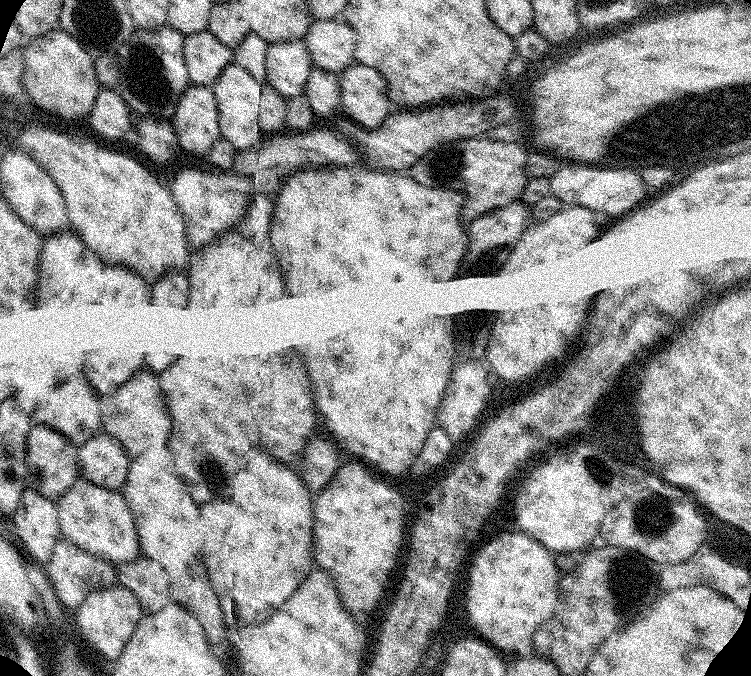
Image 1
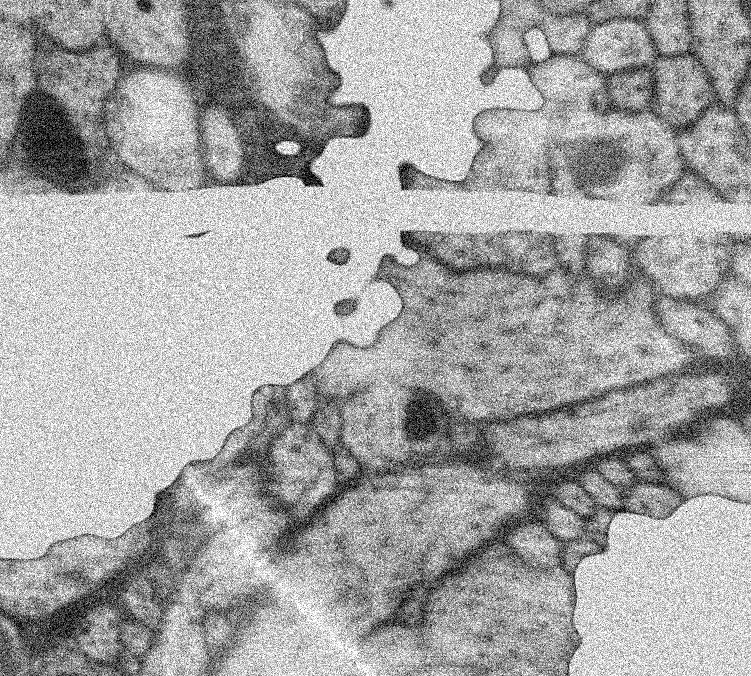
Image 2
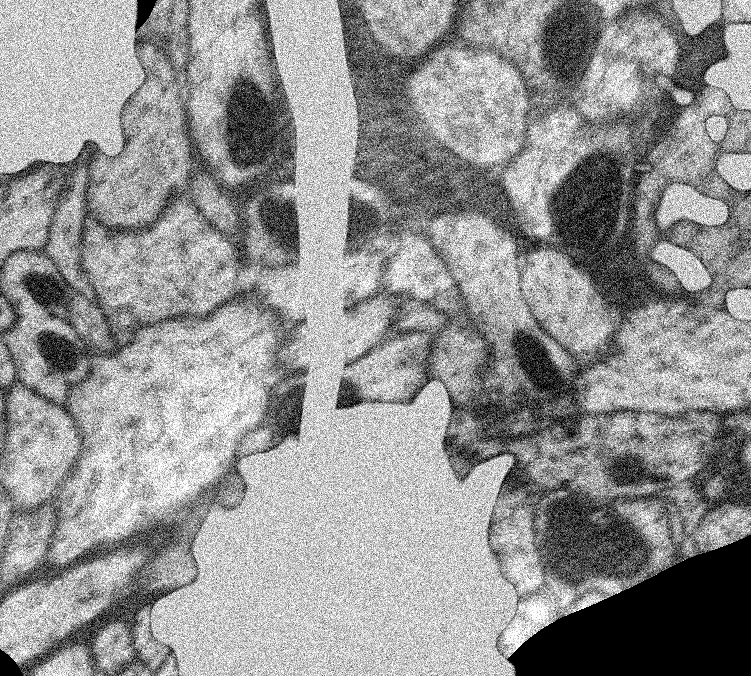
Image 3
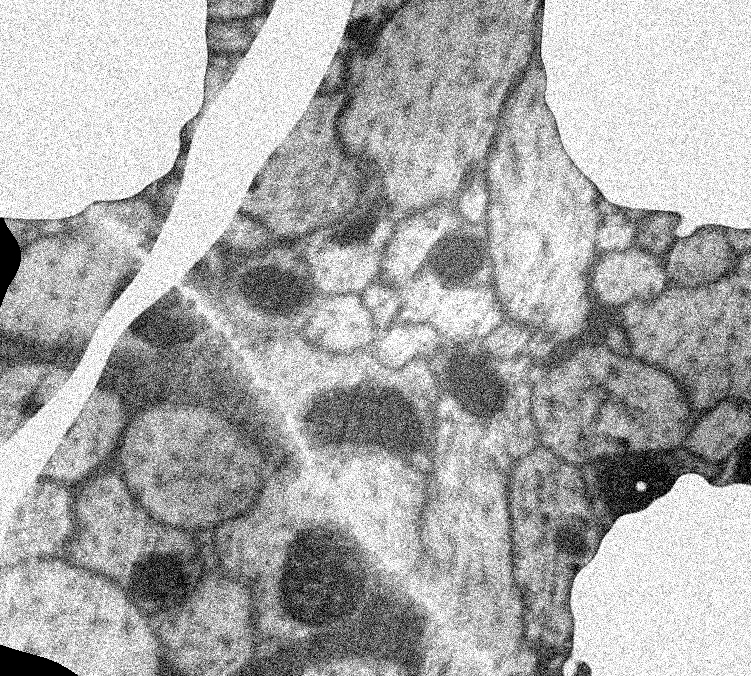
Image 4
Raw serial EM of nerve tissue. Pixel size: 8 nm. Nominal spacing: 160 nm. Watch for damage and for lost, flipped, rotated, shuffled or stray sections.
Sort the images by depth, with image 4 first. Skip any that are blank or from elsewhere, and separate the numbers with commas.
4, 3, 2, 1

